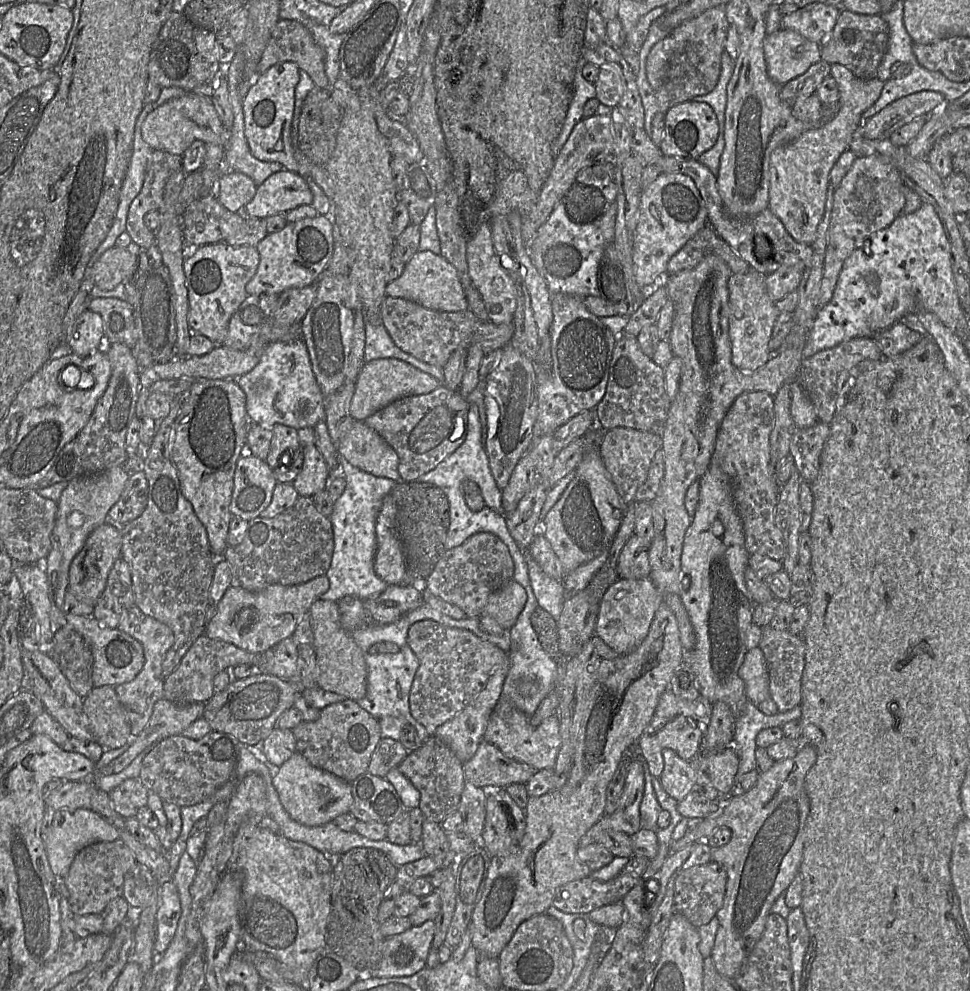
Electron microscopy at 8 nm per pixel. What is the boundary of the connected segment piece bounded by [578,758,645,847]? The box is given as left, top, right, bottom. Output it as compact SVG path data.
M633 758L628 769L619 805L614 813L604 814L587 832L580 838L578 846L585 847L599 843L601 835L607 830L621 831L629 836L634 835L641 828L640 805L644 795L645 777L642 760Z

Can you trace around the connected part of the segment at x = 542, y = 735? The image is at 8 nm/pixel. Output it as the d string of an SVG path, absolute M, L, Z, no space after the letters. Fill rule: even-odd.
M497 703L488 721L483 741L494 744L505 756L528 764L535 770L553 769L561 747L559 717L554 714L540 725L533 726L530 717L522 711L509 704Z

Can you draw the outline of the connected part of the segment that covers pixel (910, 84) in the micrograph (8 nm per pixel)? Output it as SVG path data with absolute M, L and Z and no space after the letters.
M887 45L887 50L877 69L876 76L877 79L884 83L884 86L878 100L863 112L864 120L902 97L920 91L928 91L928 87L926 87L928 79L920 79L923 77L921 65L900 65L897 70L893 70L895 66L892 66L892 64L896 61L897 60L892 57L892 53L890 53L890 49Z

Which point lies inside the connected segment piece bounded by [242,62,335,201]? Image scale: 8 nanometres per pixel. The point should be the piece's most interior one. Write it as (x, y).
(268, 107)

